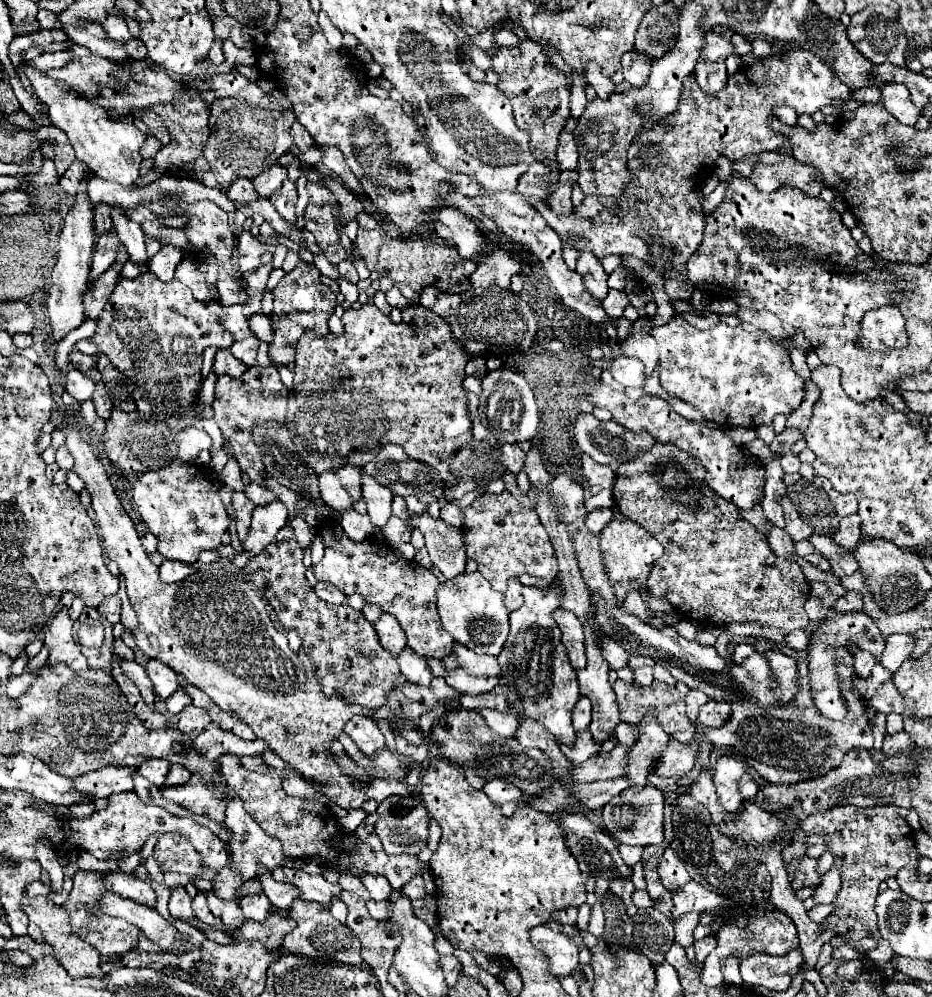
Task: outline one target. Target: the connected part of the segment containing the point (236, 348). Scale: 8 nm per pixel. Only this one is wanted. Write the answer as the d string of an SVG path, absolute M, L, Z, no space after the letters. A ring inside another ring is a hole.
M252 337L252 339L244 339L244 341L236 341L230 351L236 359L244 361L246 367L254 367L256 365L256 349L258 349L258 339Z

